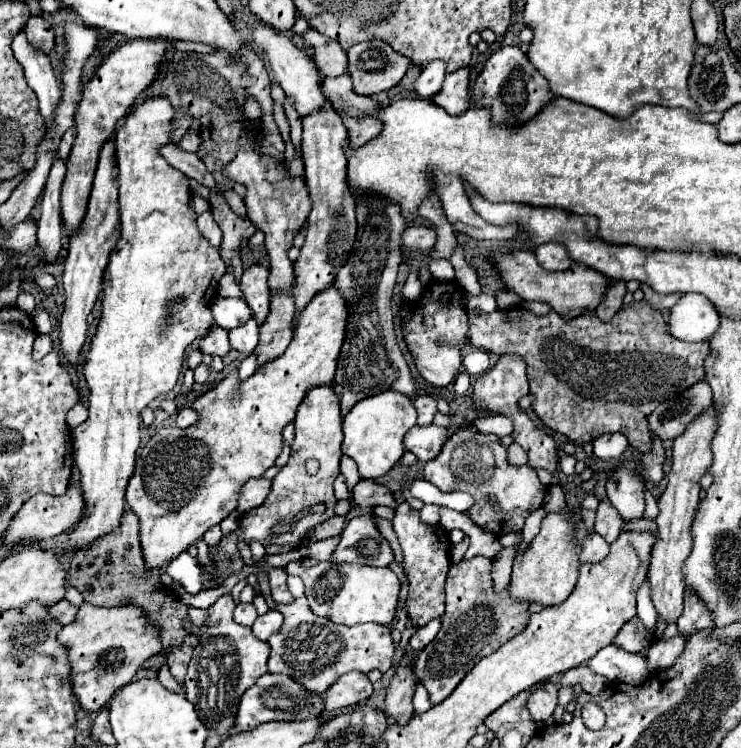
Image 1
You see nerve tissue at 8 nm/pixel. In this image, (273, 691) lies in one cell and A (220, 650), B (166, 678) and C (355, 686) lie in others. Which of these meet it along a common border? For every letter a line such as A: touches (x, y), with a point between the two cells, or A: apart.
A: touches (241, 698)
B: apart
C: touches (323, 703)

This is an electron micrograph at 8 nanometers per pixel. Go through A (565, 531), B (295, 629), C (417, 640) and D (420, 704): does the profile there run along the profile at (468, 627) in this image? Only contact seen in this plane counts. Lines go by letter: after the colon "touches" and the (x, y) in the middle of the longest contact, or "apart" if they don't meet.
A: touches (515, 598)
B: apart
C: touches (433, 638)
D: touches (427, 692)

